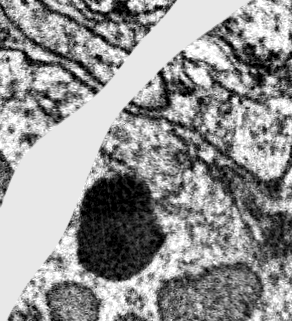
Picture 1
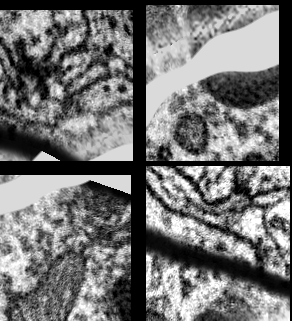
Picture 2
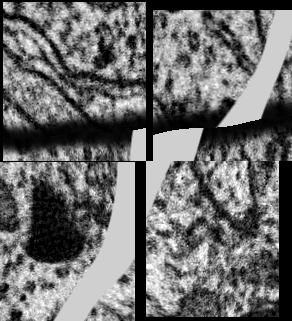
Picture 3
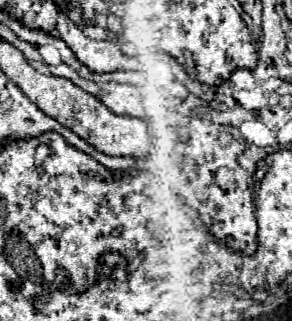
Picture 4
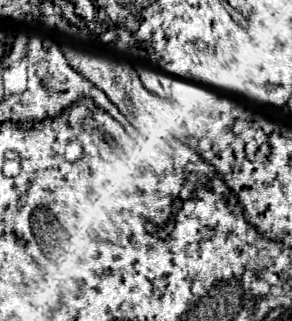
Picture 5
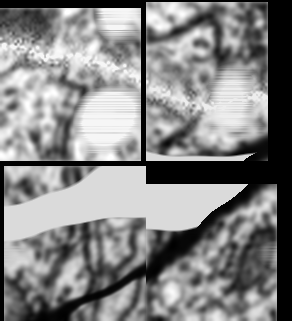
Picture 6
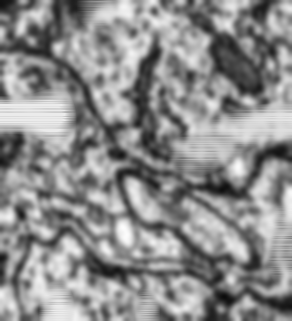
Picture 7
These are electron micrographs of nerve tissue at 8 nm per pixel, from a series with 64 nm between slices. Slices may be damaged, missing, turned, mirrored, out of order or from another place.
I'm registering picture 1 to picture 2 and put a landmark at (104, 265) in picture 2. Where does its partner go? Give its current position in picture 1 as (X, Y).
(281, 295)

